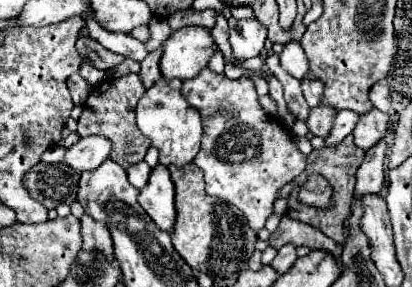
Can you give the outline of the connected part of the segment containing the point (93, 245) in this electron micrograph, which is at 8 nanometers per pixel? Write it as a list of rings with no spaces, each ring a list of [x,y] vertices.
[[[89,215],[81,217],[83,251],[101,251],[105,259],[113,259],[113,243],[103,221],[95,221]]]

